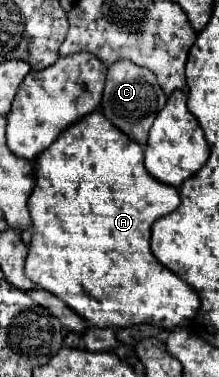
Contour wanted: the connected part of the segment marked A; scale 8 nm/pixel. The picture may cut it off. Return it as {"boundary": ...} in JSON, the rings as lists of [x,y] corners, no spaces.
{"boundary":[[[93,112],[89,116],[85,116],[83,120],[79,120],[77,124],[69,126],[59,140],[55,140],[47,152],[39,154],[39,158],[35,160],[35,168],[37,168],[37,186],[29,198],[29,212],[31,212],[31,220],[33,220],[33,240],[29,246],[29,256],[27,256],[27,264],[25,264],[25,274],[31,282],[35,282],[37,286],[45,288],[47,292],[55,294],[57,298],[61,298],[71,310],[75,310],[81,318],[85,318],[87,322],[99,326],[99,328],[129,328],[133,324],[153,324],[159,326],[163,330],[173,330],[173,328],[181,328],[181,326],[189,326],[191,320],[195,318],[201,302],[199,302],[199,294],[195,292],[195,288],[191,288],[187,282],[183,282],[179,276],[175,276],[171,270],[167,270],[165,266],[161,266],[157,262],[157,258],[153,256],[151,248],[149,248],[149,238],[151,238],[151,224],[159,218],[159,216],[167,216],[171,214],[177,206],[179,206],[179,192],[155,178],[151,178],[151,174],[145,172],[143,166],[143,148],[137,142],[131,142],[127,138],[127,134],[123,134],[121,130],[115,130],[115,126],[111,126],[111,122],[107,122],[107,118],[103,118],[101,112]]]}

